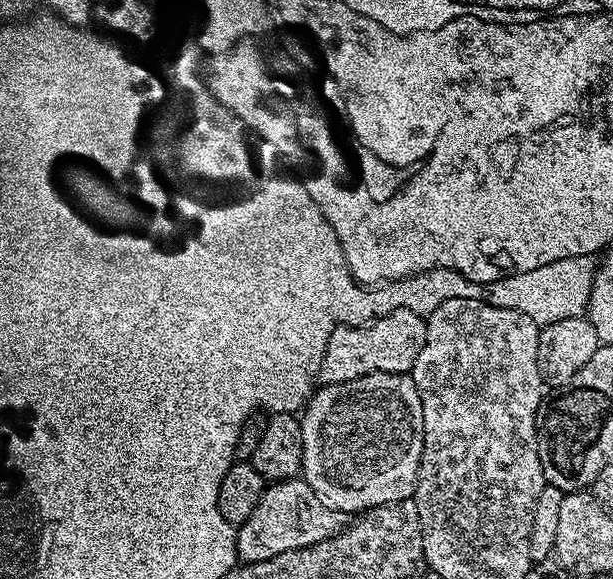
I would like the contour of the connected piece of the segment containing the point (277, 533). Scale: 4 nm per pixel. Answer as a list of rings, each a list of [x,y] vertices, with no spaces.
[[[302,479],[276,481],[268,484],[261,495],[261,503],[257,503],[253,515],[238,526],[235,538],[239,561],[268,561],[285,551],[297,551],[301,547],[309,547],[329,539],[334,533],[341,532],[348,524],[348,514],[340,509],[331,509],[315,494],[313,487]]]

